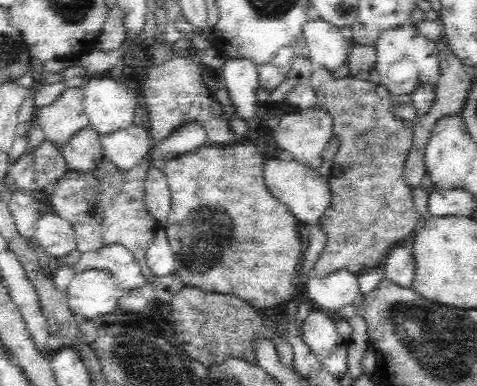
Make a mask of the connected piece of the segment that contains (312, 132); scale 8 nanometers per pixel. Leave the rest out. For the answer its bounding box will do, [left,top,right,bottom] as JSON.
[273,110,335,164]

